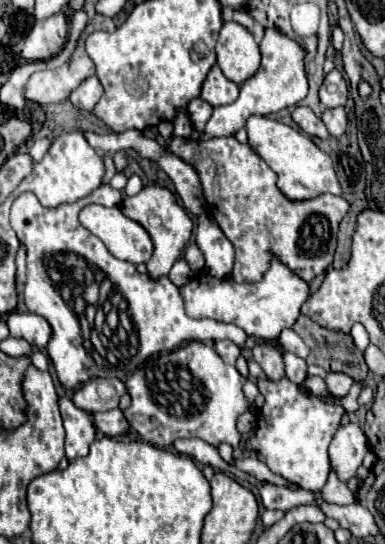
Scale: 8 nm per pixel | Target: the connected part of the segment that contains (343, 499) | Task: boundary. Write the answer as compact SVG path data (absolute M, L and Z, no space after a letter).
M334 468L330 470L330 476L328 476L328 482L326 486L322 488L322 500L318 502L336 502L336 504L352 504L354 502L354 492L348 490L348 486L338 480L338 474L334 472Z

